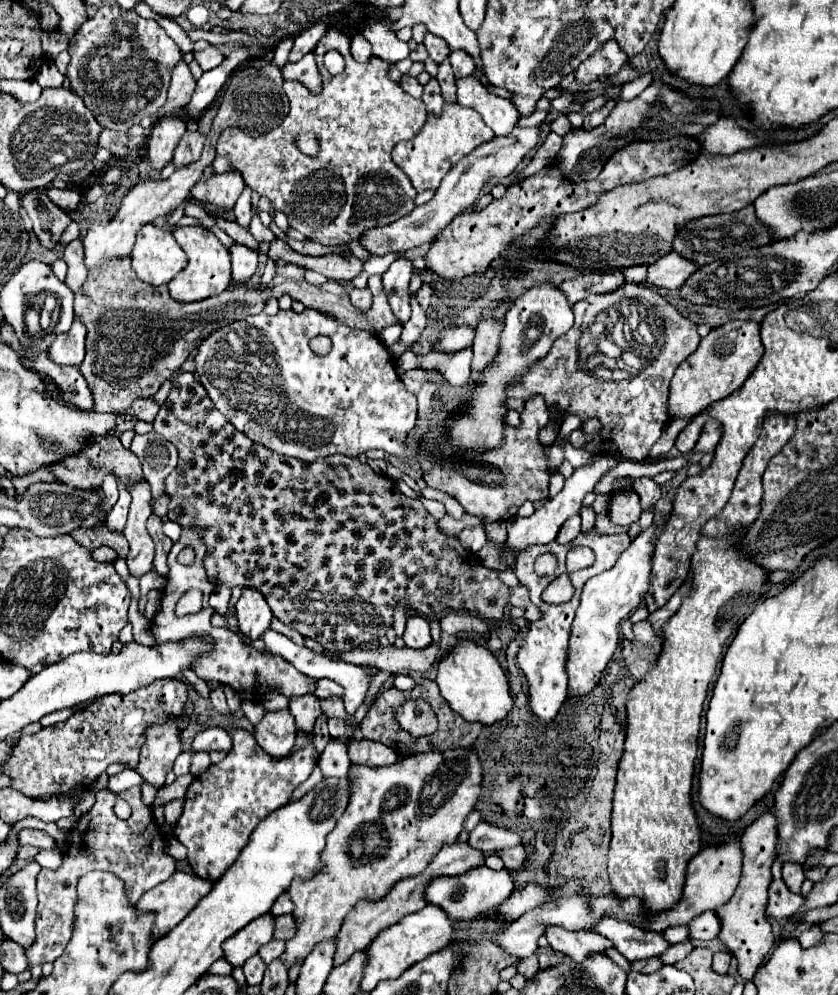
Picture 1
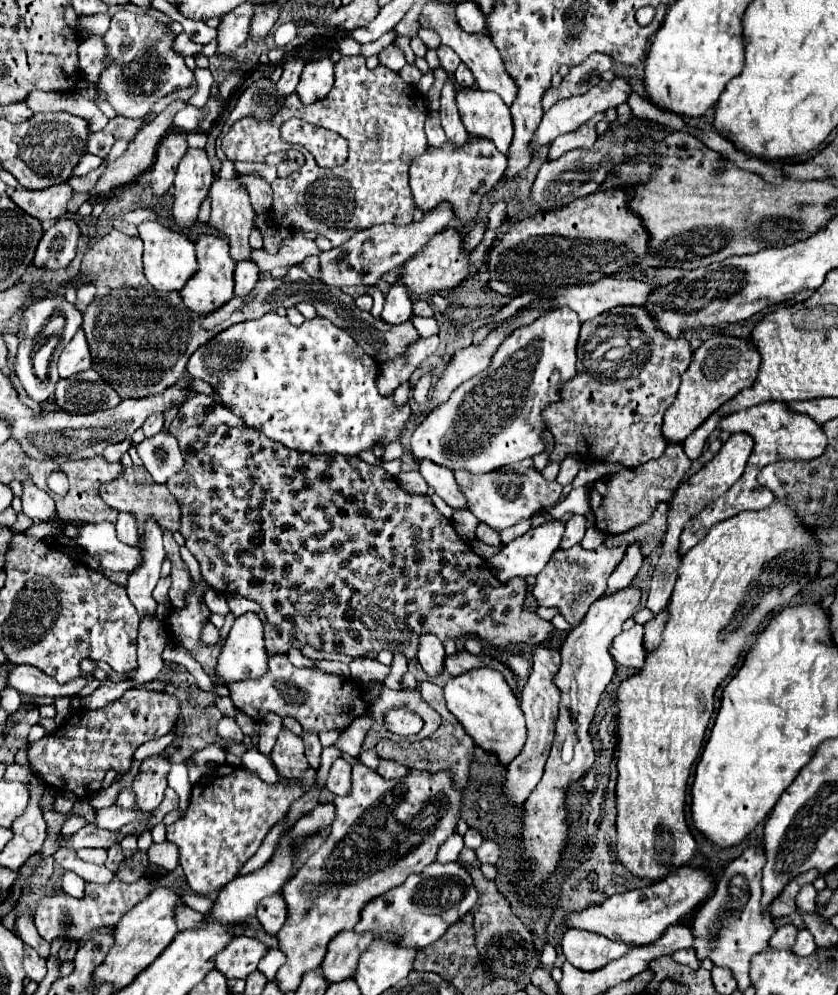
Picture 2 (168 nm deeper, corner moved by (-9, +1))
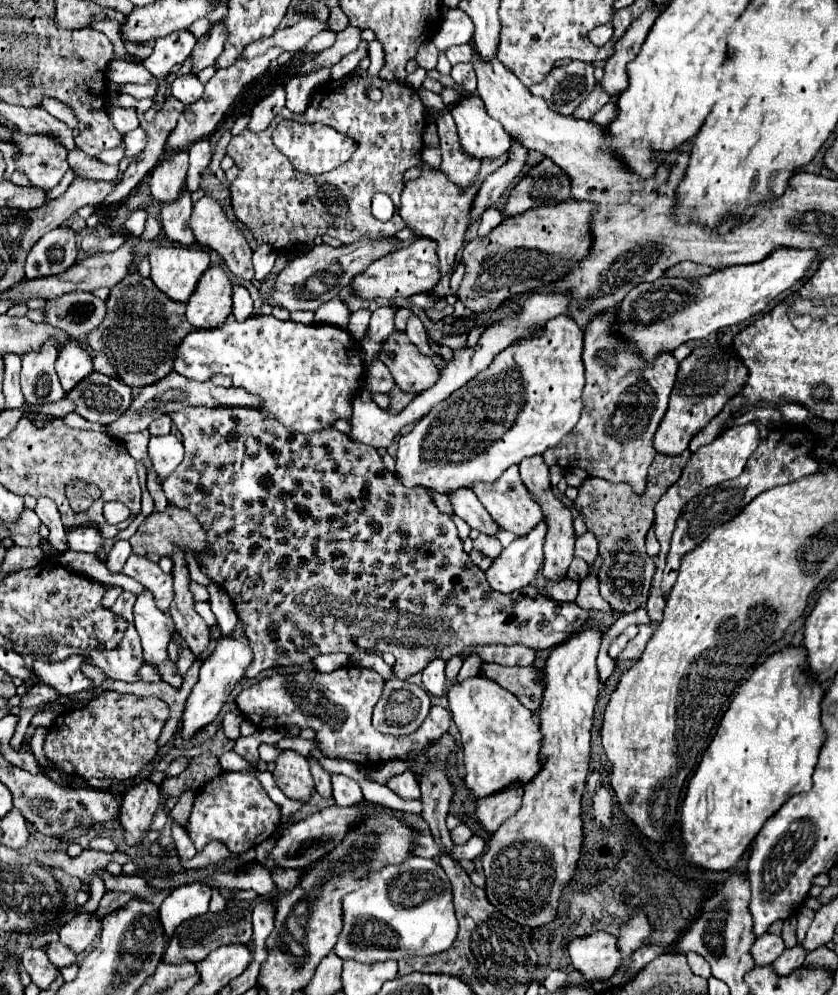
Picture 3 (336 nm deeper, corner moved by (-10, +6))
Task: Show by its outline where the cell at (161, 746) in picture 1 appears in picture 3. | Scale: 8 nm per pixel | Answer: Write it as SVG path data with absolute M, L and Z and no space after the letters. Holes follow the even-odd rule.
M144 778L138 784L126 788L120 812L120 824L128 846L138 844L140 838L148 832L158 806L160 806L160 790L158 784L154 784L150 778Z

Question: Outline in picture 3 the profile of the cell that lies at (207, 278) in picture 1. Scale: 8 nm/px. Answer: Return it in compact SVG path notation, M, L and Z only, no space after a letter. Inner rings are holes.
M212 264L188 300L186 320L198 328L218 328L232 314L232 282L220 264Z

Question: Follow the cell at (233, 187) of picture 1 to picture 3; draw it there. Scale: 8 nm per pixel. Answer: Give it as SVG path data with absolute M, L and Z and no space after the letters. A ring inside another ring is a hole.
M204 196L198 202L194 202L194 212L190 218L190 228L196 236L196 242L200 242L202 246L210 246L218 252L218 256L222 258L222 262L226 264L226 268L244 282L254 280L254 268L252 268L252 250L248 246L248 240L244 236L244 232L236 226L236 222L232 222L226 214L226 210L222 208L222 204L212 198L212 196Z

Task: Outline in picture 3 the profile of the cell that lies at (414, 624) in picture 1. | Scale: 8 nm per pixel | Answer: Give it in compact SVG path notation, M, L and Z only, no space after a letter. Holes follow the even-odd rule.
M434 658L422 670L422 686L430 694L434 694L434 696L446 694L446 674L444 674L444 668L446 668L446 662L442 658Z

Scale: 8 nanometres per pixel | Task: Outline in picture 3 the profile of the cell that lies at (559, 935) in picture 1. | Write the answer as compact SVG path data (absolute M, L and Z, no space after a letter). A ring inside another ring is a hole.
M594 932L574 938L568 944L572 966L586 974L586 978L610 978L620 966L620 954L614 934Z

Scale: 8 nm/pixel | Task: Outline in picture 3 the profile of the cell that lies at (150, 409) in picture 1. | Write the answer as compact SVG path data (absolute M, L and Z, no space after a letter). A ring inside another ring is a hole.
M158 416L152 424L150 424L150 434L152 436L162 436L162 434L168 434L170 432L170 426L172 426L172 420L170 416Z

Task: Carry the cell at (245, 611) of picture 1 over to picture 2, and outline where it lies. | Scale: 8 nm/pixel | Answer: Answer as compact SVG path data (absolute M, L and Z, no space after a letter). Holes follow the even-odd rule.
M245 613L235 619L223 647L219 661L215 665L215 685L229 685L233 681L245 681L245 679L257 679L267 671L267 653L263 645L263 623L257 613Z

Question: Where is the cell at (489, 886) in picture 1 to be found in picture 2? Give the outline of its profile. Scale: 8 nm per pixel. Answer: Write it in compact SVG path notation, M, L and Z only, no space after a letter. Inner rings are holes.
M431 863L425 871L417 875L409 875L401 887L393 887L393 891L385 891L373 899L373 903L361 909L361 919L353 931L371 933L375 939L385 943L395 943L407 949L425 949L435 943L451 924L448 924L443 913L457 911L459 917L477 905L477 891L471 883L469 873L457 863Z

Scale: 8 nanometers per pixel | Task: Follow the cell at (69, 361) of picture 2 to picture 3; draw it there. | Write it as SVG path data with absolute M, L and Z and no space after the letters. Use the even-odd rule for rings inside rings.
M70 338L66 346L62 346L58 360L56 360L56 372L60 378L60 384L64 390L72 390L78 380L82 380L86 374L94 370L90 354L80 346L78 340Z

